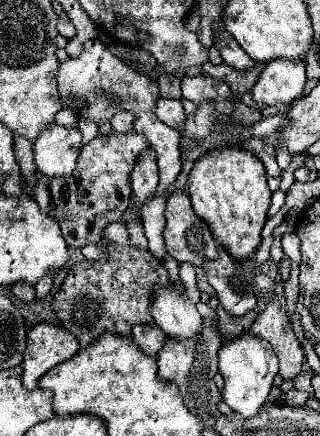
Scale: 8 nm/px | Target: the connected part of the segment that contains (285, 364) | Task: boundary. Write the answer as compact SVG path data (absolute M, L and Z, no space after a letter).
M272 301L266 305L266 309L258 315L258 319L254 321L248 333L270 341L280 361L278 375L282 375L284 381L300 375L302 363L304 363L304 351L292 331L290 319L284 315L278 301Z

